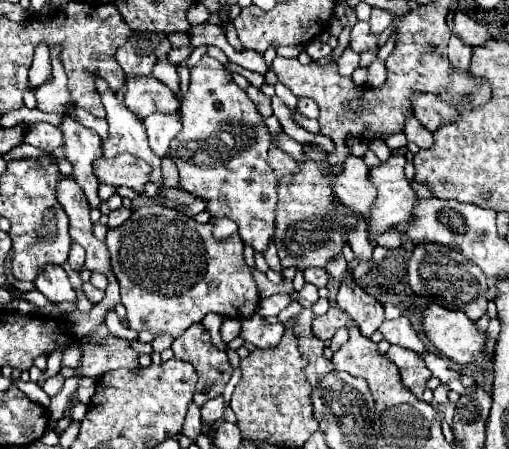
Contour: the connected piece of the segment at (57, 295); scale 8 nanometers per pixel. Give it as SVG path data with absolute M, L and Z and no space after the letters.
M46 266L34 284L50 302L76 302L76 292L62 266Z

